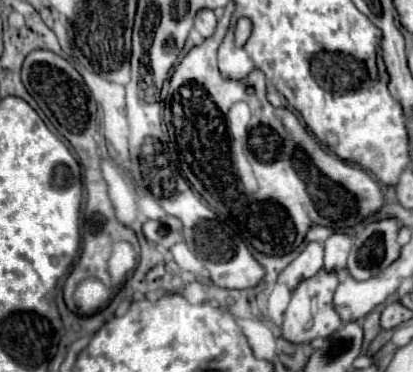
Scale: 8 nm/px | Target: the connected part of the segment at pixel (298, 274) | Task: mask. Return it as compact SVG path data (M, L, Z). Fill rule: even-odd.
M309 242L303 252L279 274L279 282L295 290L295 286L323 268L323 244Z

